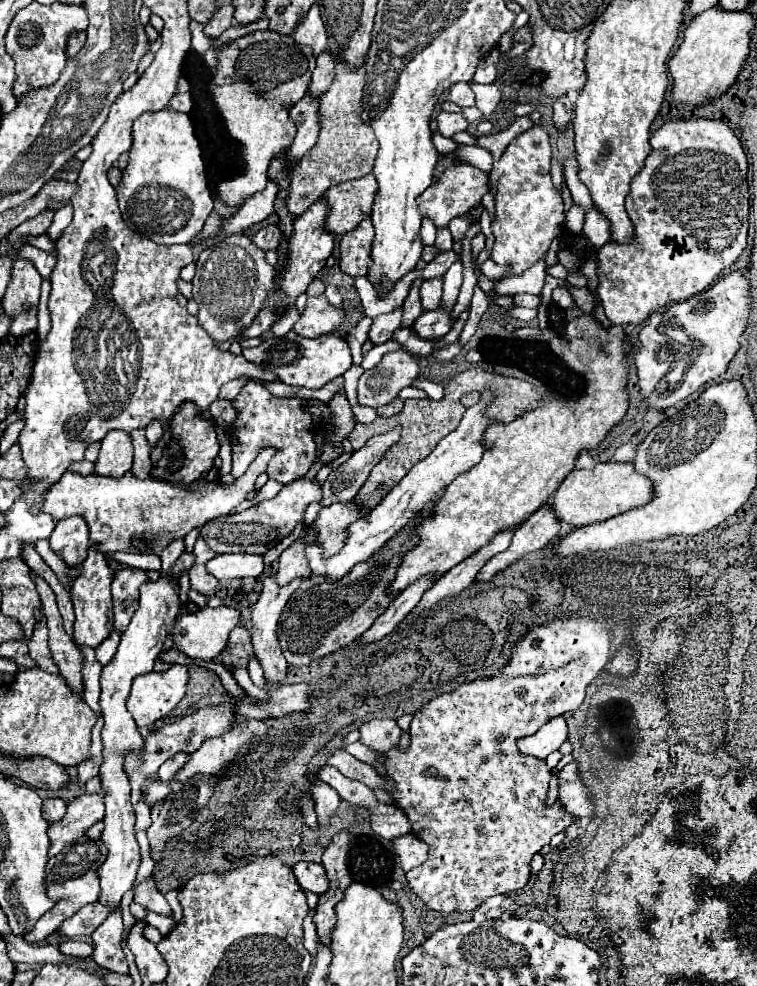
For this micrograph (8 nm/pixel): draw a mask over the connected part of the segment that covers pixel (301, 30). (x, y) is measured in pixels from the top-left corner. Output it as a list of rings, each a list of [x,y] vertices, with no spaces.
[[[317,1],[301,17],[301,23],[297,25],[293,37],[295,37],[297,43],[311,45],[315,55],[319,55],[321,51],[325,51],[325,47],[327,47],[327,31],[325,31],[325,25],[321,21],[321,15],[319,15],[319,3]]]

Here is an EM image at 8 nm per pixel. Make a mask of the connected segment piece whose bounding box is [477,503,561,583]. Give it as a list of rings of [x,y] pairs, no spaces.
[[[545,503],[539,511],[535,511],[513,535],[513,543],[507,551],[495,555],[477,575],[477,583],[489,581],[497,571],[503,571],[523,555],[531,551],[539,551],[543,545],[553,541],[561,531],[561,521],[553,515],[549,503]]]

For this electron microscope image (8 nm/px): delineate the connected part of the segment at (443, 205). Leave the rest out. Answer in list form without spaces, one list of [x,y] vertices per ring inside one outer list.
[[[457,161],[451,169],[445,169],[445,173],[441,175],[439,183],[433,183],[423,195],[421,199],[417,199],[419,203],[419,211],[423,217],[429,217],[435,221],[437,227],[447,227],[449,221],[453,217],[465,215],[469,213],[477,203],[481,203],[481,197],[487,193],[489,189],[489,175],[485,175],[483,171],[479,171],[473,165],[467,165],[463,161]]]

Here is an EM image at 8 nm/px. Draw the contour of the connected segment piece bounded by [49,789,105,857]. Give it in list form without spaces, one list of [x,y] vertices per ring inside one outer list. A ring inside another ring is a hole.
[[[99,789],[97,793],[85,793],[67,805],[67,815],[63,817],[63,821],[49,825],[51,839],[49,857],[57,855],[63,847],[73,845],[77,839],[81,839],[91,825],[103,821],[105,817],[103,797],[105,791]]]

